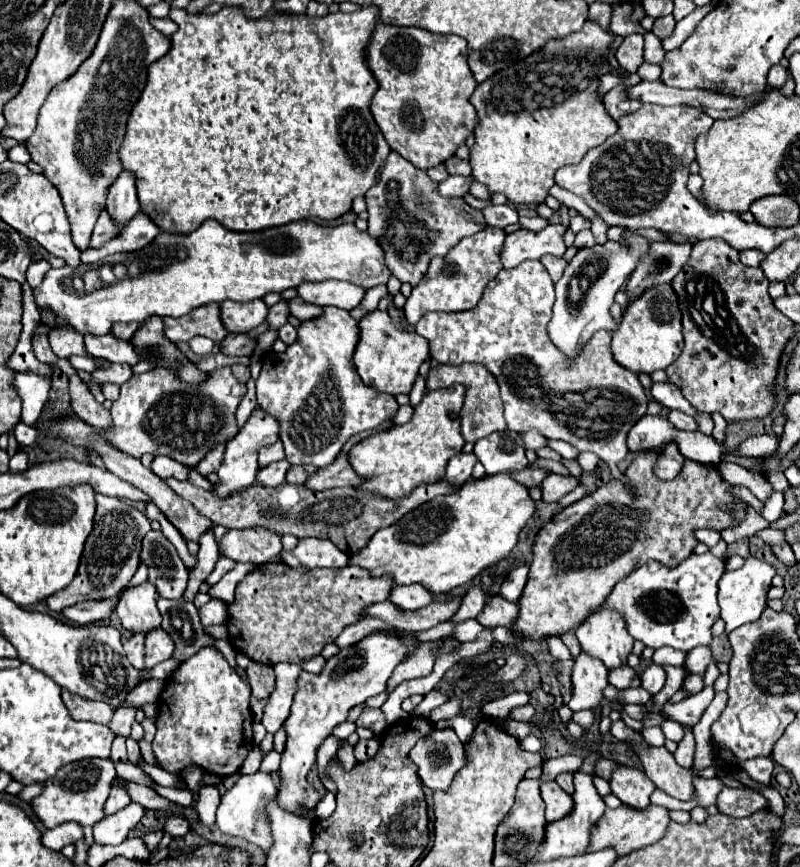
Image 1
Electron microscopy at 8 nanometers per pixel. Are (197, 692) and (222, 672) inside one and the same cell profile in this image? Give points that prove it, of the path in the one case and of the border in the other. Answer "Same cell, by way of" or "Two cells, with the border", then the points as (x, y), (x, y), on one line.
Same cell, by way of (221, 680)

